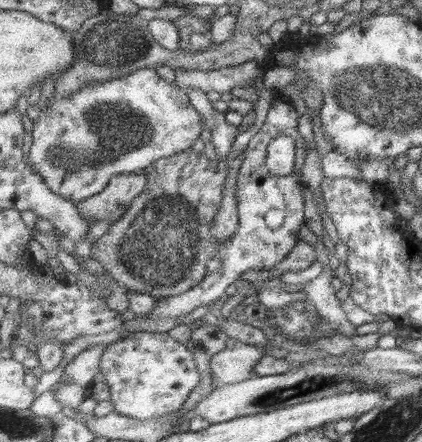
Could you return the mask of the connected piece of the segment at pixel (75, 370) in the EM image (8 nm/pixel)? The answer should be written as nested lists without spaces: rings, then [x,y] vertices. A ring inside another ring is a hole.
[[[95,344],[77,353],[77,355],[65,365],[60,381],[71,382],[71,384],[79,385],[81,388],[92,385],[93,377],[100,372],[100,356],[107,346],[109,346],[109,344]]]

